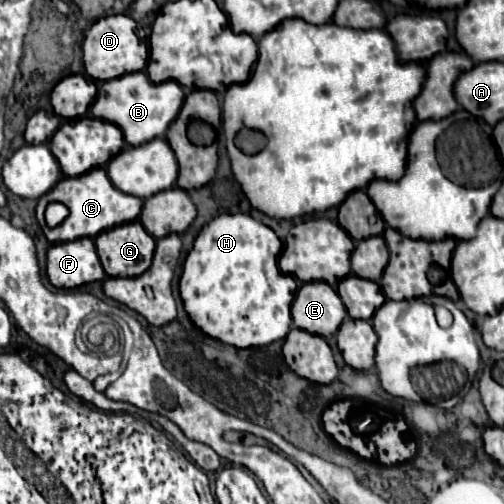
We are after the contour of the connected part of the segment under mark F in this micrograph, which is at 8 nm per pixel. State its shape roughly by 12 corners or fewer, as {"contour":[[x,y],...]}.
{"contour":[[94,239],[48,249],[46,275],[58,289],[104,279]]}

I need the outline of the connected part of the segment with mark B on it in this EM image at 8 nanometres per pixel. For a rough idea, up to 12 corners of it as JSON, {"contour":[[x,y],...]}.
{"contour":[[136,71],[104,81],[92,115],[128,145],[164,137],[184,103],[176,81]]}

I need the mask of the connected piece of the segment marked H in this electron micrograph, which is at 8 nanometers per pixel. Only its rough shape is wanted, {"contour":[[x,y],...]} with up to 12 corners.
{"contour":[[244,213],[204,225],[180,277],[194,325],[284,339],[298,283]]}

